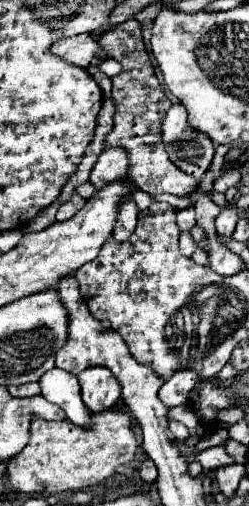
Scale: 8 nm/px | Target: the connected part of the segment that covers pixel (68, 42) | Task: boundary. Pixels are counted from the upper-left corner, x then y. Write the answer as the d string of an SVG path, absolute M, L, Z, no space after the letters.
M78 34L72 38L62 38L62 40L54 42L52 50L60 58L74 62L82 68L100 66L104 60L108 60L106 50L98 44L98 40L92 34Z

